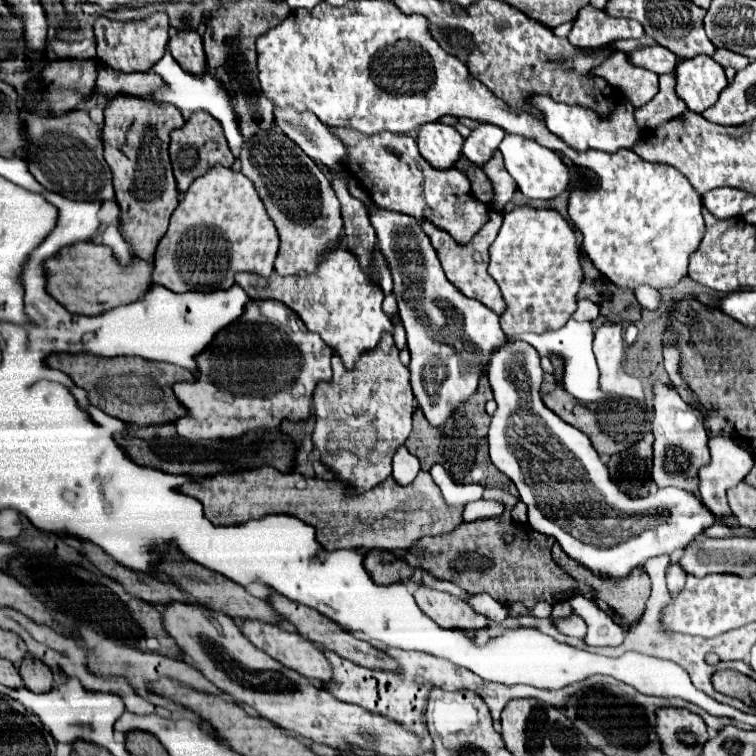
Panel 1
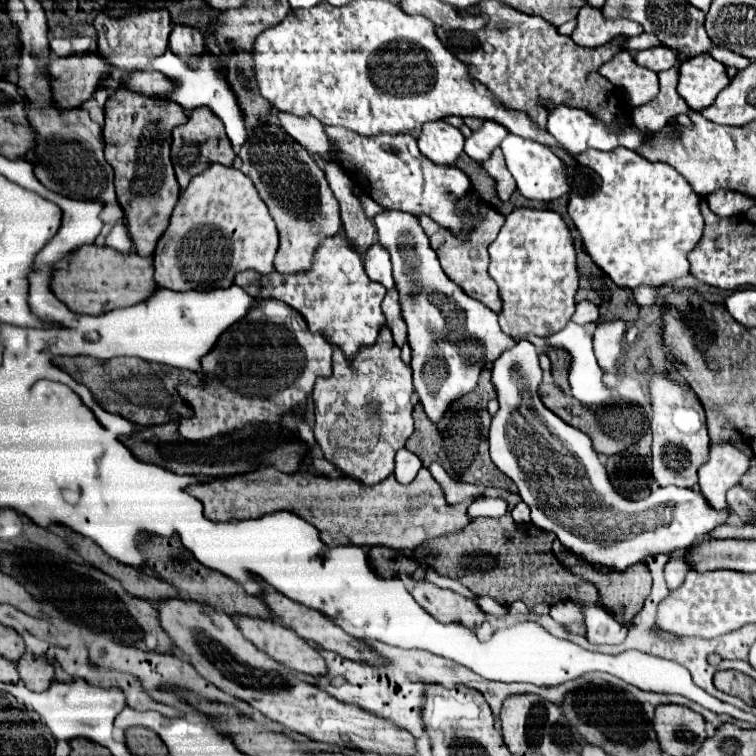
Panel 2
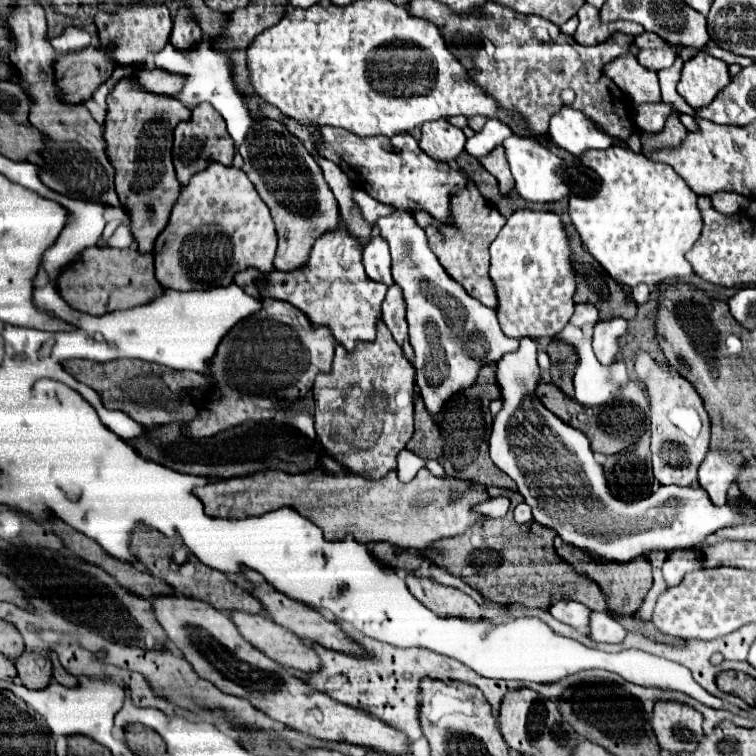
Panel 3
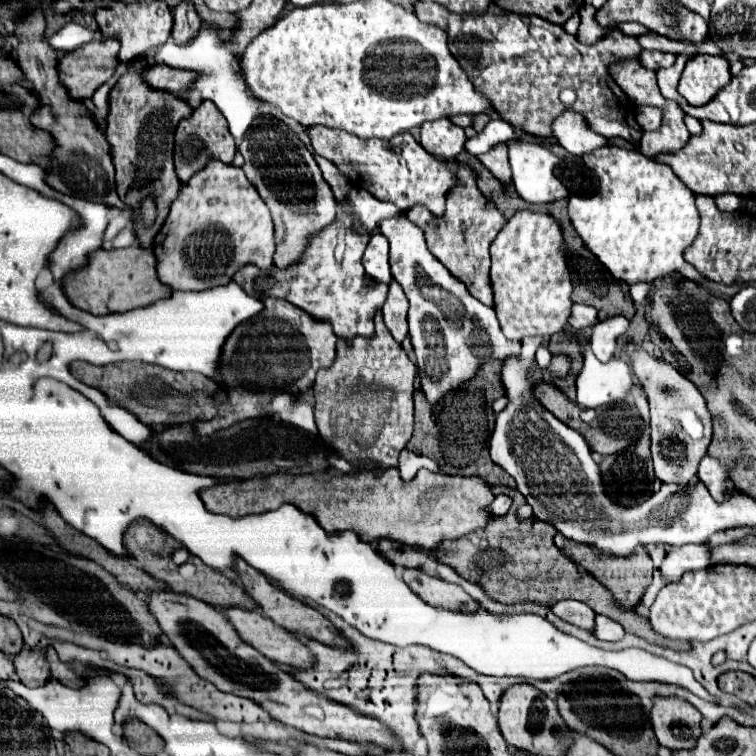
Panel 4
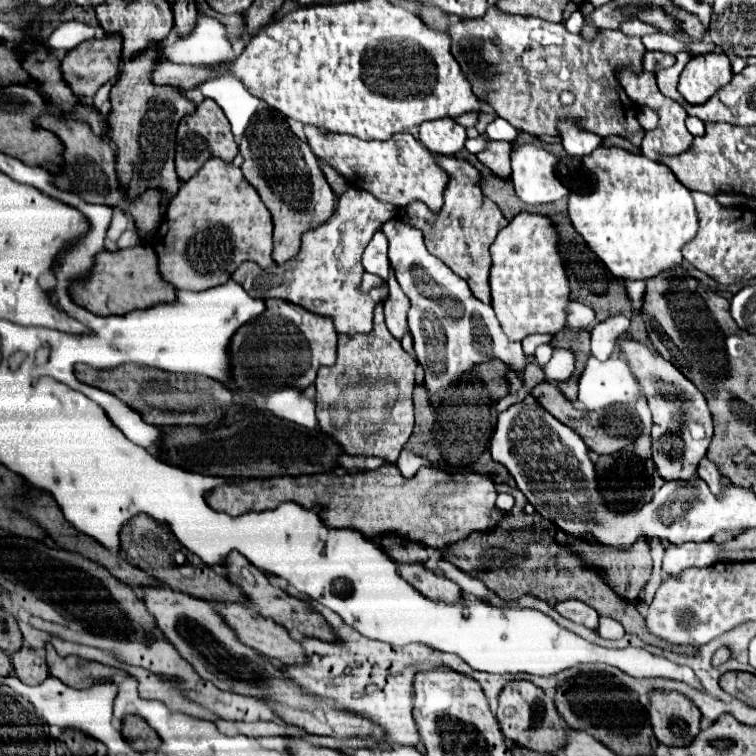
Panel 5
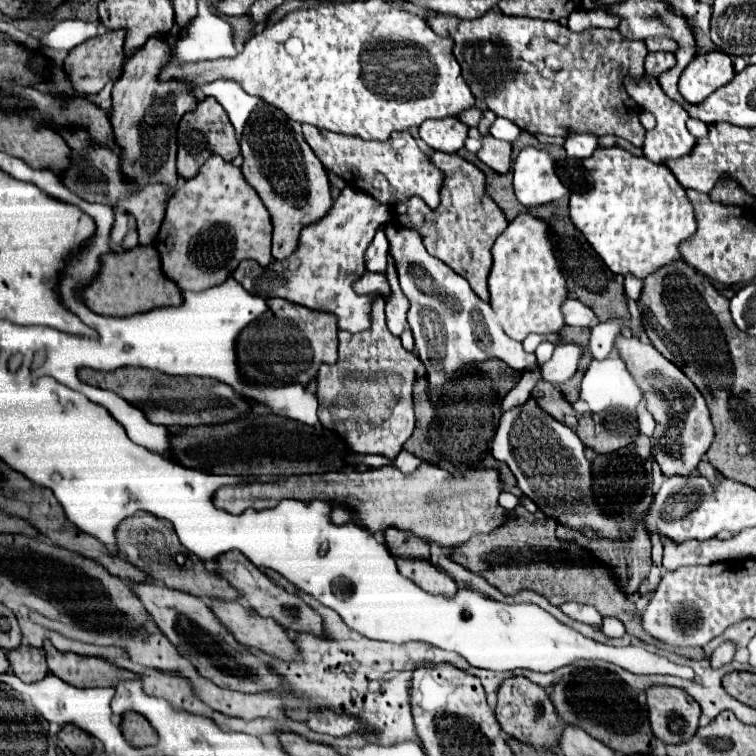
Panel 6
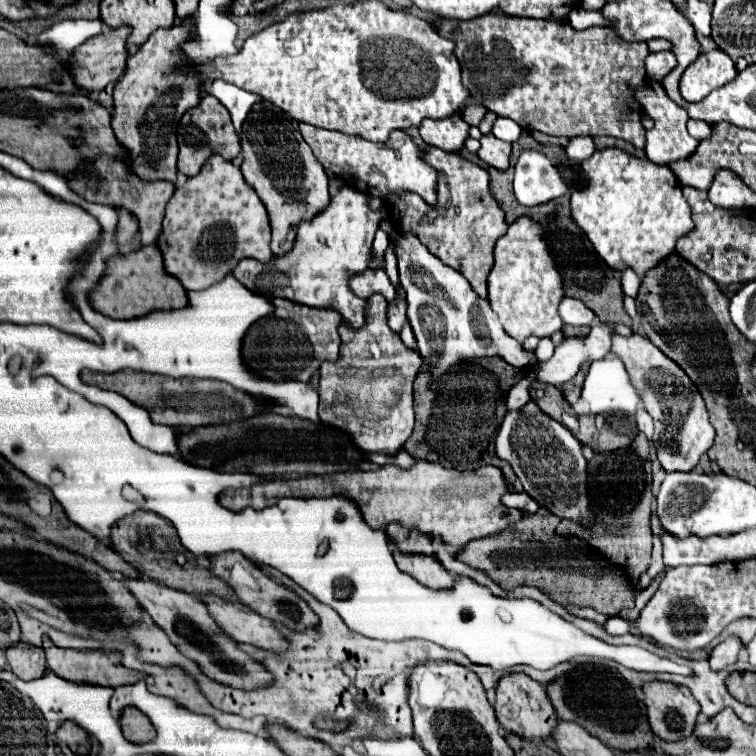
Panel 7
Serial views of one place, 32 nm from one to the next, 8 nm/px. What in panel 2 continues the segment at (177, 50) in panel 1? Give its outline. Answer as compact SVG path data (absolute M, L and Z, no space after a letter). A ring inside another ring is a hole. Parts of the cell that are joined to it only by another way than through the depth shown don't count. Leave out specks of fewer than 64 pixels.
M176 22L170 34L170 48L184 60L192 62L192 56L198 56L204 50L204 36L198 26Z

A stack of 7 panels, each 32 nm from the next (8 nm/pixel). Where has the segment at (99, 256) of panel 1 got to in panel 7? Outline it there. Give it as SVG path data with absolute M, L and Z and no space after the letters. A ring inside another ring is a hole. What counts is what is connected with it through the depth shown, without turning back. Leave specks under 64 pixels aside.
M144 246L132 254L114 256L108 262L108 270L100 284L90 294L92 306L110 318L140 318L156 310L180 310L188 306L188 296L180 280L174 280L164 272L162 252L158 246Z

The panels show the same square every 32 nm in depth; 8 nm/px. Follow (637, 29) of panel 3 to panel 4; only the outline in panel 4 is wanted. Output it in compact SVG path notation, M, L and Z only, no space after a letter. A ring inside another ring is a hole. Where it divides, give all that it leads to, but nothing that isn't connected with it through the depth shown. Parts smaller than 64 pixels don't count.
M624 22L624 24L620 26L620 30L622 30L626 36L642 36L642 34L648 34L648 32L650 32L648 28L644 28L644 26L638 24L638 22Z

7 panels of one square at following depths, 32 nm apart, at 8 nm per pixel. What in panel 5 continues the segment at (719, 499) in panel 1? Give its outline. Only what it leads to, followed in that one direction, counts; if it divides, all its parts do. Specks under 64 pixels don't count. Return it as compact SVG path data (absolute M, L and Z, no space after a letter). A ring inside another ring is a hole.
M704 458L704 460L700 462L700 466L698 466L698 476L708 482L712 494L718 494L718 492L720 492L720 488L722 488L722 478L724 478L724 476L722 476L722 472L716 468L714 462L710 462L708 458Z

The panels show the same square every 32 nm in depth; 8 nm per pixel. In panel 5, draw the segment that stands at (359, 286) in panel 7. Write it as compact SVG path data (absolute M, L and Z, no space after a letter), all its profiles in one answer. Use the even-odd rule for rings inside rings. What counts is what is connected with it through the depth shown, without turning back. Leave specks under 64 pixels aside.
M364 274L362 282L360 282L360 290L362 292L370 292L372 288L382 288L382 286L386 286L386 282L376 274Z

